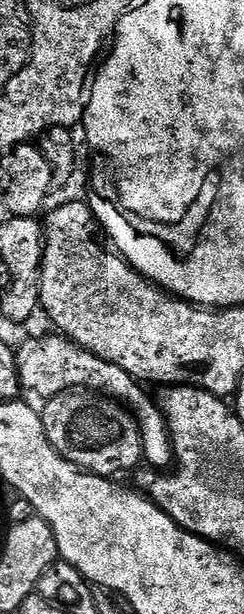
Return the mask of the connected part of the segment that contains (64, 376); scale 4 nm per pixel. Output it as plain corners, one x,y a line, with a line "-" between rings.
43,335
40,339
31,339
17,351
19,361
19,381
24,392
32,391
46,401
62,395
72,389
87,388
102,393
108,399
125,401
130,412
139,423
139,428
148,436
164,434
167,418
158,402
146,399
148,388
140,380
134,379
125,369
97,357
92,351
81,350
79,344
71,342
66,335

